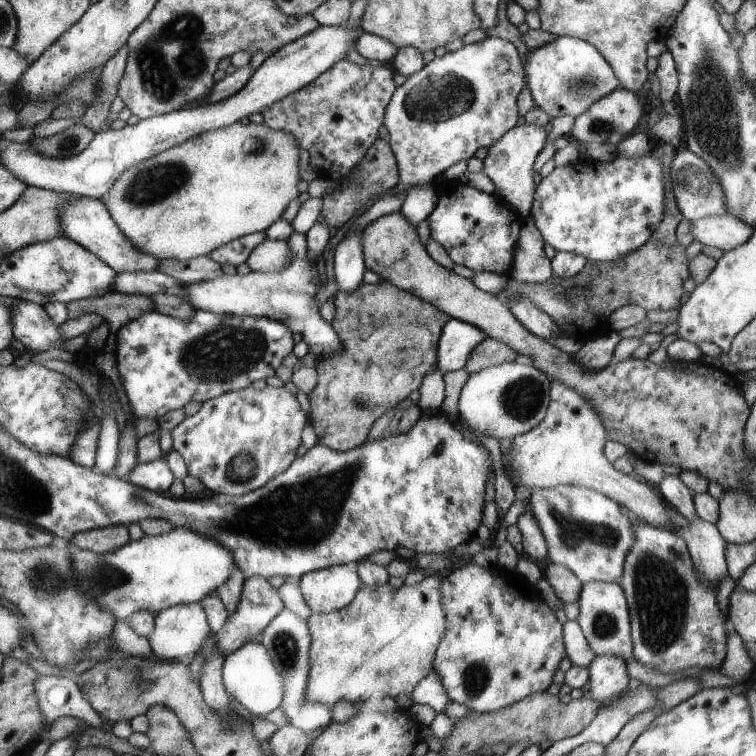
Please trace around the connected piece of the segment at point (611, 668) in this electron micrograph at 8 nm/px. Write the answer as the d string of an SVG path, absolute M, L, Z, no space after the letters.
M595 656L589 664L586 689L591 698L603 707L609 698L615 698L629 684L625 662L619 656Z

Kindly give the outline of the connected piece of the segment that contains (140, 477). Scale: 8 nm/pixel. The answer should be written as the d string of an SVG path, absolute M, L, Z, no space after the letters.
M163 456L150 462L136 462L135 466L124 475L125 482L139 486L155 494L168 494L174 474L171 473Z

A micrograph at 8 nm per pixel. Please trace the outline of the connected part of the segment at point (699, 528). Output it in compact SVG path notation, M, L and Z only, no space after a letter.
M697 516L685 519L686 527L676 528L676 534L690 549L691 561L699 570L701 580L716 586L721 578L728 576L725 564L727 542L715 524L709 524Z

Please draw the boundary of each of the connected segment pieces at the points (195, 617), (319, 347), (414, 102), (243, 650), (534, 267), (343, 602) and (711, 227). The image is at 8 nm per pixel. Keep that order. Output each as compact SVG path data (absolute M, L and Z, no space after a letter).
M199 602L179 604L154 615L153 630L147 634L146 640L149 642L151 652L157 656L158 660L174 662L185 659L187 655L195 655L201 648L207 632L210 630L201 604Z
M293 230L287 238L287 244L291 246L289 250L293 258L283 270L267 272L267 274L250 271L244 276L222 274L211 280L189 282L189 285L181 286L183 288L181 299L187 301L194 310L203 310L211 314L277 320L285 324L291 333L302 335L303 342L309 346L309 351L317 358L338 354L341 350L338 336L334 328L329 323L323 322L318 314L315 293L322 285L319 282L316 266L311 266L311 262L307 260L305 234Z
M489 36L473 44L463 44L453 52L445 52L425 64L419 72L407 77L393 92L382 123L389 133L388 145L393 150L398 168L398 183L387 191L401 192L405 188L409 189L409 186L437 180L452 164L460 160L467 161L477 149L489 148L493 142L497 142L507 130L516 127L515 100L523 84L525 76L515 46L505 39Z
M246 642L238 650L226 655L221 675L225 693L247 709L251 717L266 715L282 703L282 677L274 668L267 649L260 642Z
M528 215L519 232L514 261L507 278L523 284L539 284L552 277L552 269L543 252L543 246L543 238Z
M355 563L318 569L297 581L301 598L311 613L328 614L346 607L362 587Z
M727 214L707 216L703 220L691 221L693 239L701 244L717 248L722 252L732 250L744 244L754 227L744 224L739 218Z

